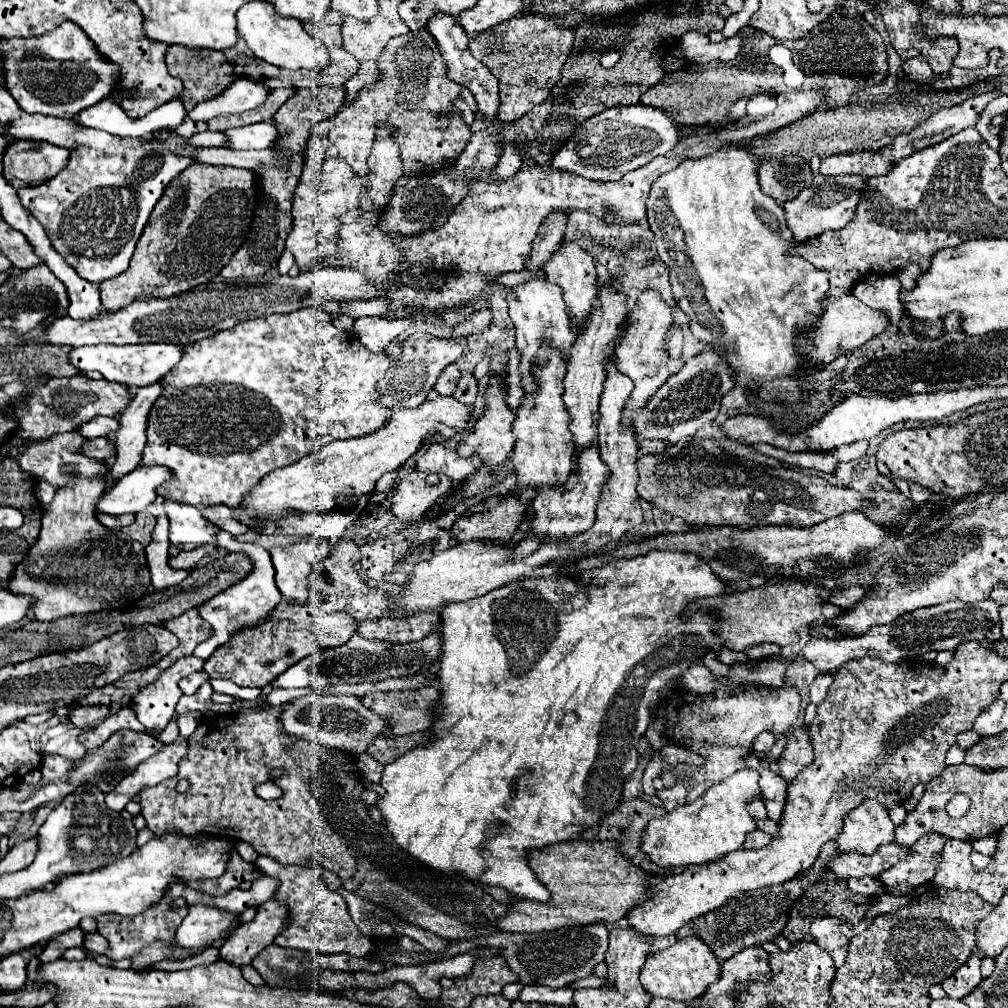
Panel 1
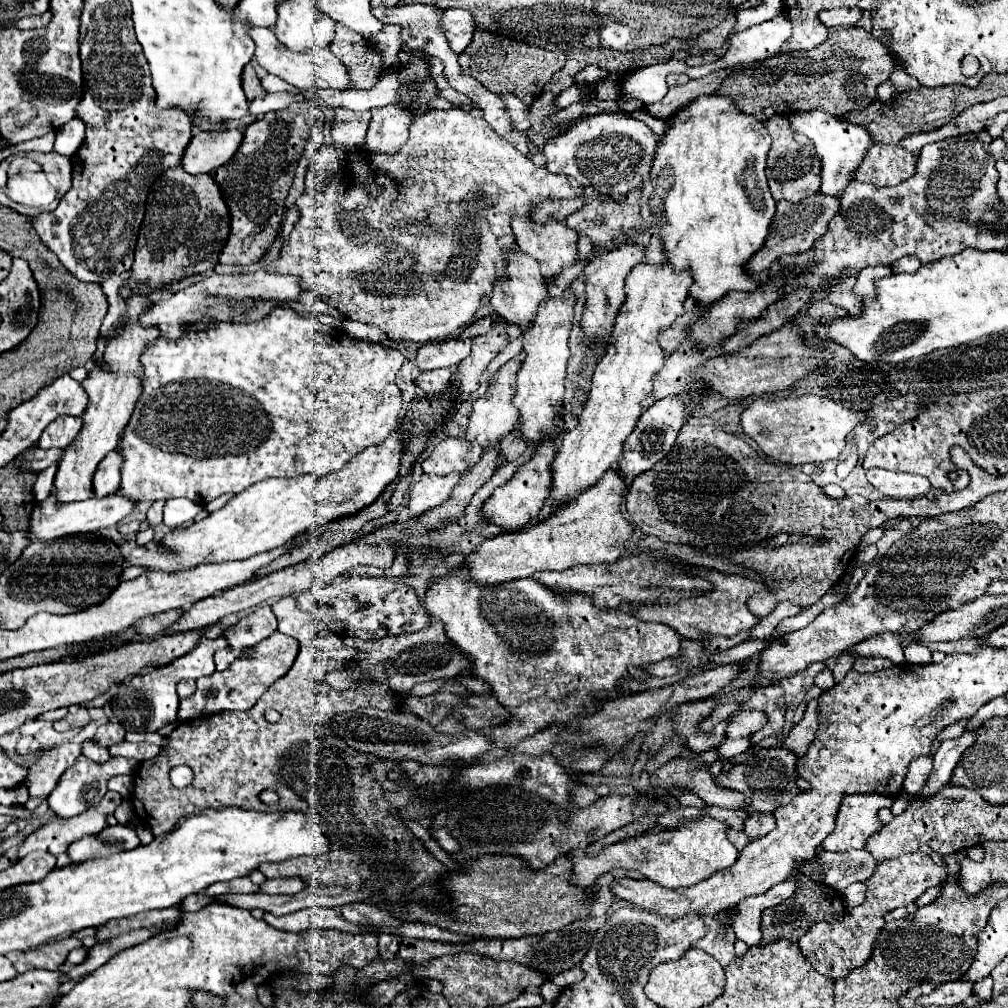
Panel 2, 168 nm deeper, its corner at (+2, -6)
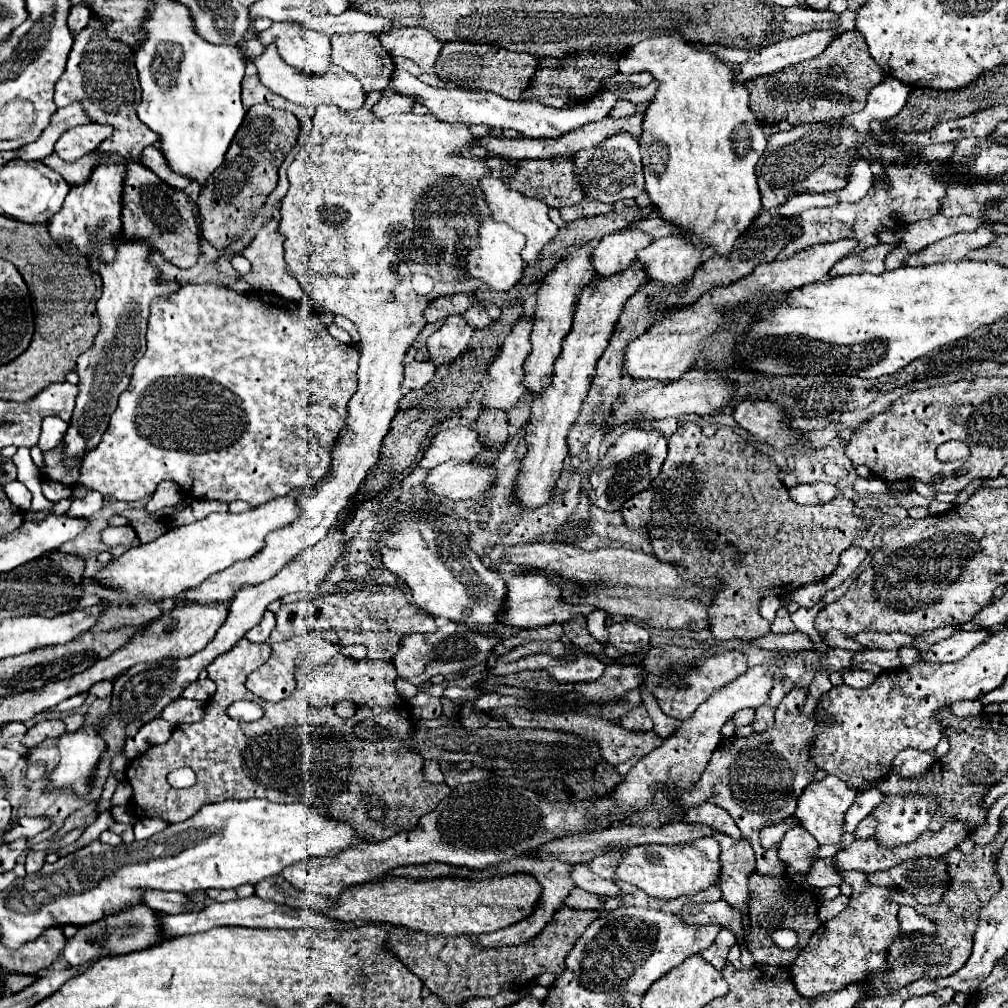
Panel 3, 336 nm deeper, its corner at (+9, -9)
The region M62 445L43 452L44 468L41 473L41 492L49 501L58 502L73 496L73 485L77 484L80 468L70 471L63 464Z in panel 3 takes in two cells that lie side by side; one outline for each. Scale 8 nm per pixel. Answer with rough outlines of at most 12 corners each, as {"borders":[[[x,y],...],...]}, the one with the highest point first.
{"borders":[[[61,446],[43,452],[41,479],[77,484],[80,468],[65,468]],[[41,479],[41,492],[49,501],[73,496],[73,486]]]}

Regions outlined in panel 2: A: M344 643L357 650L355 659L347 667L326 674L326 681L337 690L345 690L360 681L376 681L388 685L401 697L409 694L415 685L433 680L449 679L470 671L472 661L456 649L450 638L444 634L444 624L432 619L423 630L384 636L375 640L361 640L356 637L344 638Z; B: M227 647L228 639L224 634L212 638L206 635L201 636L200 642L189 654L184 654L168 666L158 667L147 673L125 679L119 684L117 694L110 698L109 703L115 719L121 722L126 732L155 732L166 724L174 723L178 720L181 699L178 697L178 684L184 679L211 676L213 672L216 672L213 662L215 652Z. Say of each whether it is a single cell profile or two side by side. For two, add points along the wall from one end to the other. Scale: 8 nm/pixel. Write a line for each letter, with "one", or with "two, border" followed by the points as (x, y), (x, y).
A: one
B: one

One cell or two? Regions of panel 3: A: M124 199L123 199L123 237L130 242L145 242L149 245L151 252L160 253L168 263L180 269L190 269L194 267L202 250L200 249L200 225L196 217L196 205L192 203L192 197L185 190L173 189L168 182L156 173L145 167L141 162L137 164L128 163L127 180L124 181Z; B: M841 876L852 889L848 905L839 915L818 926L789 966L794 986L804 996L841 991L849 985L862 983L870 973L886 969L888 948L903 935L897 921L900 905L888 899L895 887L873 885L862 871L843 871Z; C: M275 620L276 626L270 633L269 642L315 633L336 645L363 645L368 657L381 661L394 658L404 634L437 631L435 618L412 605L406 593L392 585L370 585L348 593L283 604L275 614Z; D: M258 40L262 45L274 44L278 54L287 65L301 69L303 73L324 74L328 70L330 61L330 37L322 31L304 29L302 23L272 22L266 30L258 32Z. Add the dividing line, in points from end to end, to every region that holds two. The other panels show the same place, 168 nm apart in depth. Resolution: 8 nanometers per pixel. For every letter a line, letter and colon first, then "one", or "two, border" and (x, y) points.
A: one
B: one
C: one
D: one

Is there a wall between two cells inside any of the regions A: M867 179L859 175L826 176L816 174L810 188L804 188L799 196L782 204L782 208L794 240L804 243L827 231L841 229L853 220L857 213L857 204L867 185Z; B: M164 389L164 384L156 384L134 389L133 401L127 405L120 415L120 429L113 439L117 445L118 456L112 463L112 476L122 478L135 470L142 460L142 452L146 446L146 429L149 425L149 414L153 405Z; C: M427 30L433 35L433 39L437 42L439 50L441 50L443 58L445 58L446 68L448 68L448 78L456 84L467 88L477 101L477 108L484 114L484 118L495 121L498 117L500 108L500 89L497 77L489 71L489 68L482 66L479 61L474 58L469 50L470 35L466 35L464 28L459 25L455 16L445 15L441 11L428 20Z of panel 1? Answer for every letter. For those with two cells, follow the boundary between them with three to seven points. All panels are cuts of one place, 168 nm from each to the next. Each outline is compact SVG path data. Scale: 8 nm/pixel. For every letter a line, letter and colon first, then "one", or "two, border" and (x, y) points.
A: one
B: one
C: one

